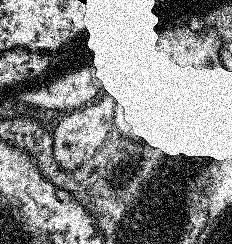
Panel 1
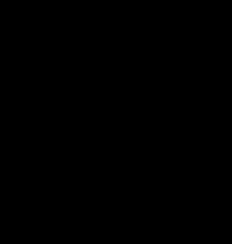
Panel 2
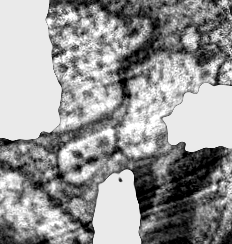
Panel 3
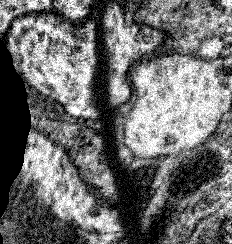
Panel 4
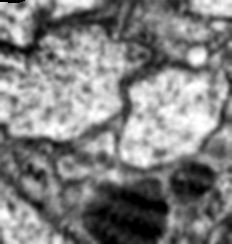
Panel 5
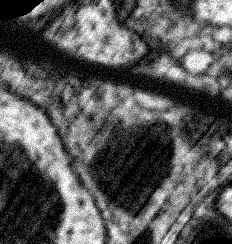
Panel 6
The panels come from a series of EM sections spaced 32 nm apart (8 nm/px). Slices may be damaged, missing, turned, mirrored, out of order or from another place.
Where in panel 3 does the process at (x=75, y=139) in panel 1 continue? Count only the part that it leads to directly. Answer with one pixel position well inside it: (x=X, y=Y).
(x=78, y=161)

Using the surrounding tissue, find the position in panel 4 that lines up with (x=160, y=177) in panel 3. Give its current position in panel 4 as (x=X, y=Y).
(x=155, y=184)

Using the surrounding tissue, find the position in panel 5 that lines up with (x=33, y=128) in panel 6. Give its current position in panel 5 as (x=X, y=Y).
(x=13, y=215)

